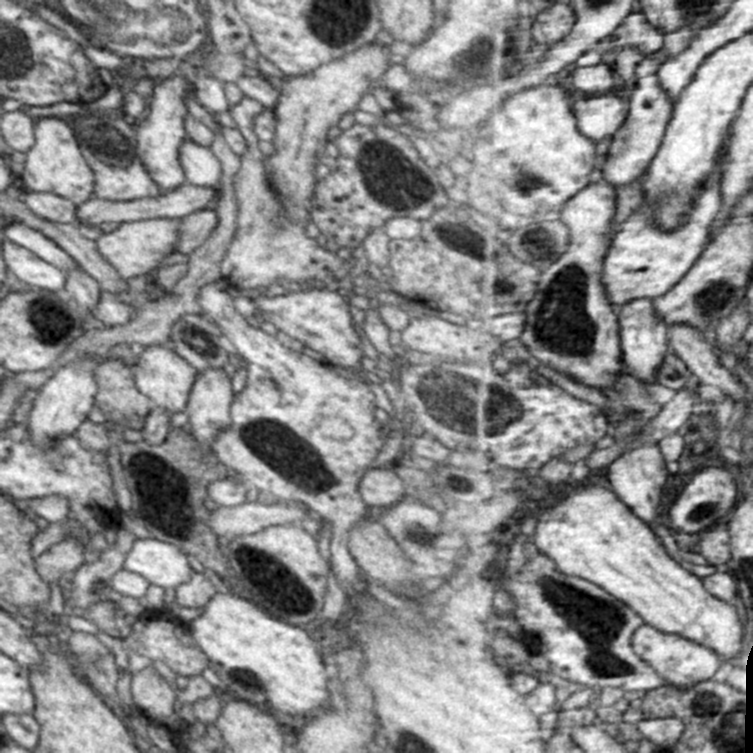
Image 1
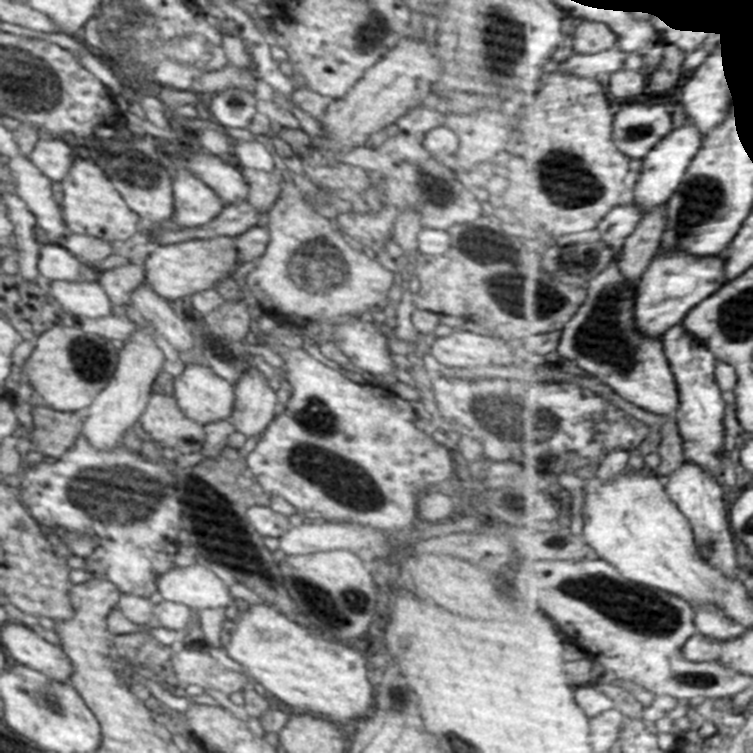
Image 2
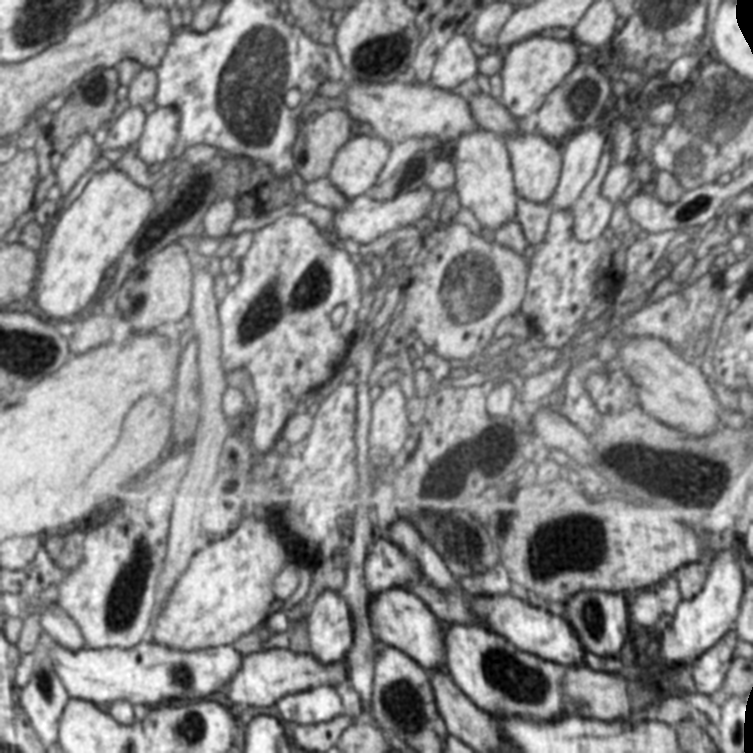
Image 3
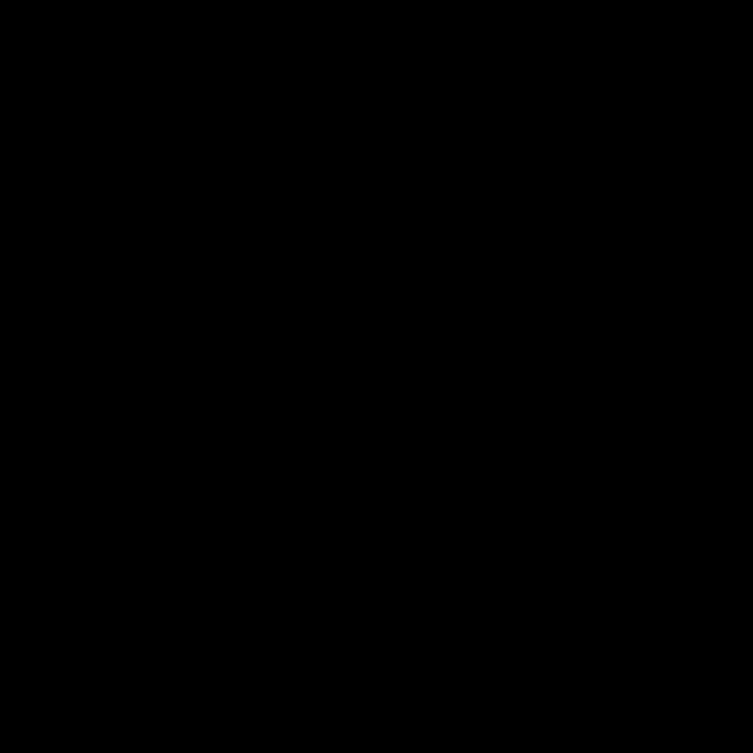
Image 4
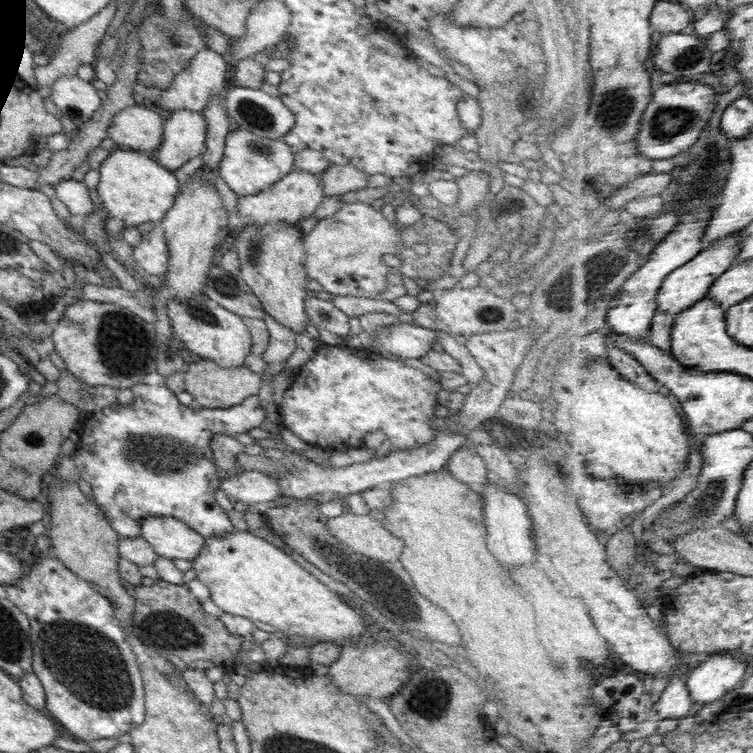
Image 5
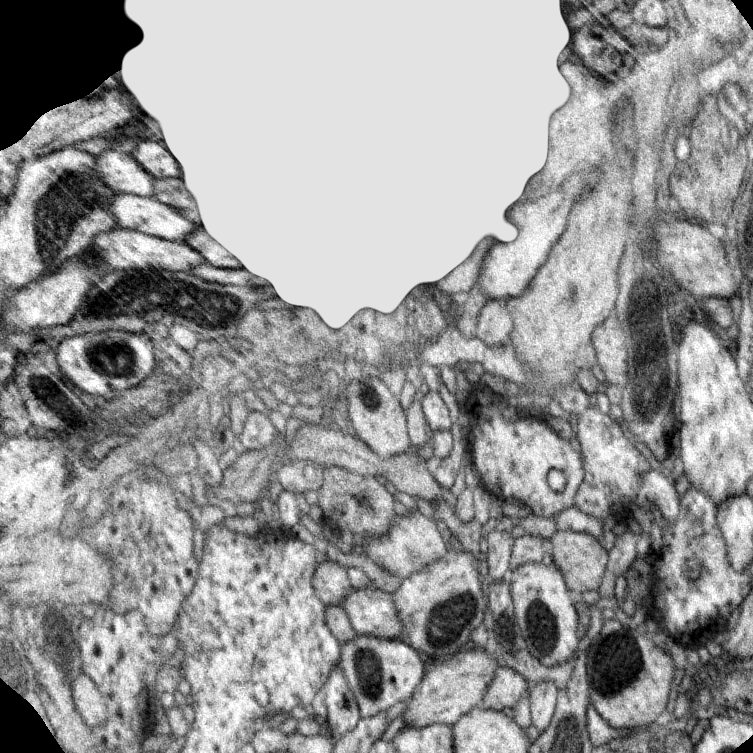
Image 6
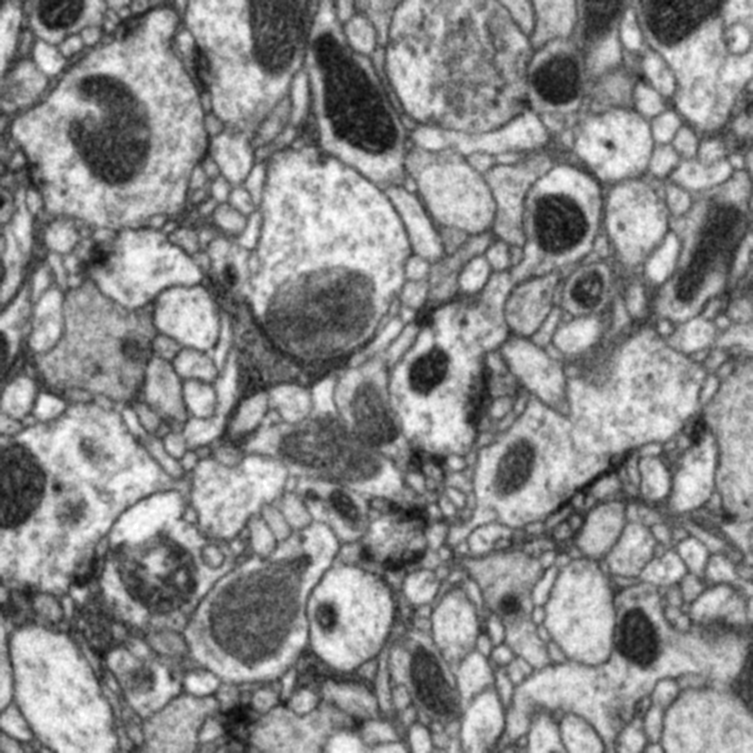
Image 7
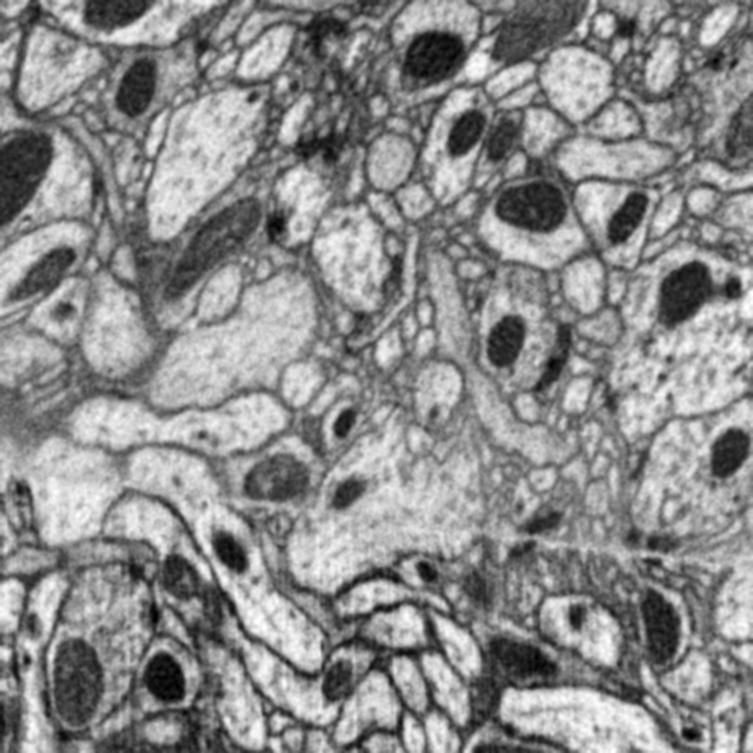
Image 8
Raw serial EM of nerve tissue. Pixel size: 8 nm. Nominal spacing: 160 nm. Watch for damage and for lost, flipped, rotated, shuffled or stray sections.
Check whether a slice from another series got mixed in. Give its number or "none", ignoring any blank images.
7

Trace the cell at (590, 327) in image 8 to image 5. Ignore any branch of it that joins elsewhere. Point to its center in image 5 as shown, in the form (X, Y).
(336, 180)

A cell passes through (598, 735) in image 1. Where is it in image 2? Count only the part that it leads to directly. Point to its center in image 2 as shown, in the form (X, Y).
(637, 742)

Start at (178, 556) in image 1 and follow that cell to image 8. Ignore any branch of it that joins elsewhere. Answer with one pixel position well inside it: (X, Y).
(259, 60)

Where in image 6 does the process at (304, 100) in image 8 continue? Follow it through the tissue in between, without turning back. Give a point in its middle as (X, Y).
(656, 487)

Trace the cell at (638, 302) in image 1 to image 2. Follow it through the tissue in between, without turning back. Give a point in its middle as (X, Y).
(701, 418)

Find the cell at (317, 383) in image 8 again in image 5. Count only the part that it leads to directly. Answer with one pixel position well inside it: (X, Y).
(466, 466)

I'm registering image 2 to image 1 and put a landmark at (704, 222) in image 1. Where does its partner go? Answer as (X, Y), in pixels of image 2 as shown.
(743, 224)

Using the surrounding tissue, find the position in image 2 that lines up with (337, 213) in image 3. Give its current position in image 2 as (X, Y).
(243, 406)

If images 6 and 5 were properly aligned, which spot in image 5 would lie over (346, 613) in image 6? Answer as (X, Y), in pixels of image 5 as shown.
(319, 165)

